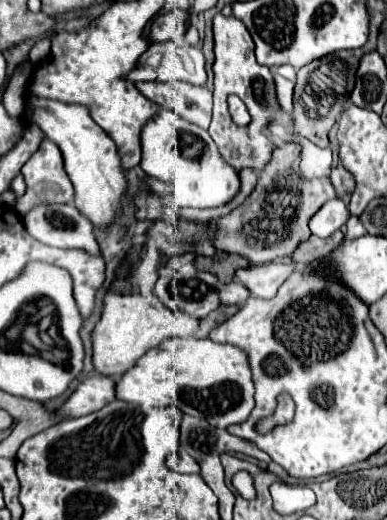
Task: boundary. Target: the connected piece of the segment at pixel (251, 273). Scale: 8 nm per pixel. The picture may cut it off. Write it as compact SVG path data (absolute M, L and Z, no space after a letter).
M271 261L265 265L257 265L257 267L237 269L235 279L239 279L239 283L243 287L247 287L251 297L271 299L277 293L277 289L281 287L281 283L291 275L293 267L295 267L295 263Z

